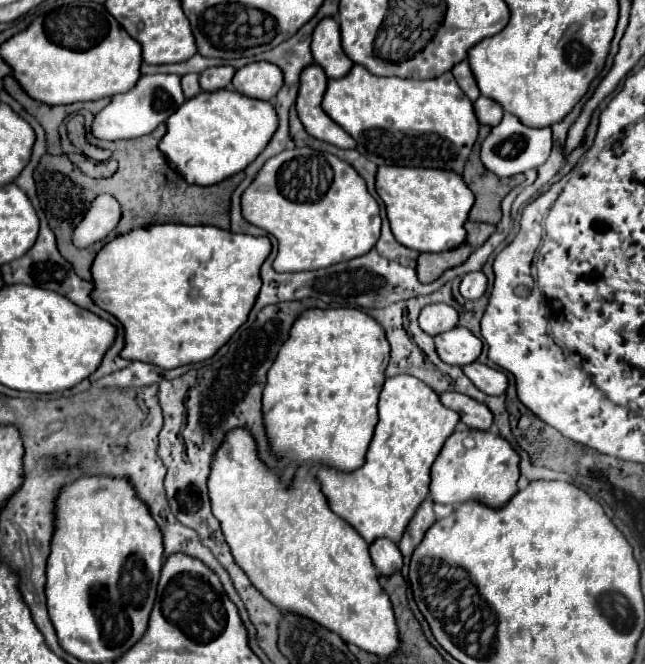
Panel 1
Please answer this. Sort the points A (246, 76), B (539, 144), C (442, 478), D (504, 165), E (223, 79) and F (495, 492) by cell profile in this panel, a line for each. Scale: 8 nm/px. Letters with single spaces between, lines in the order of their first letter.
A
B D
C F
E

